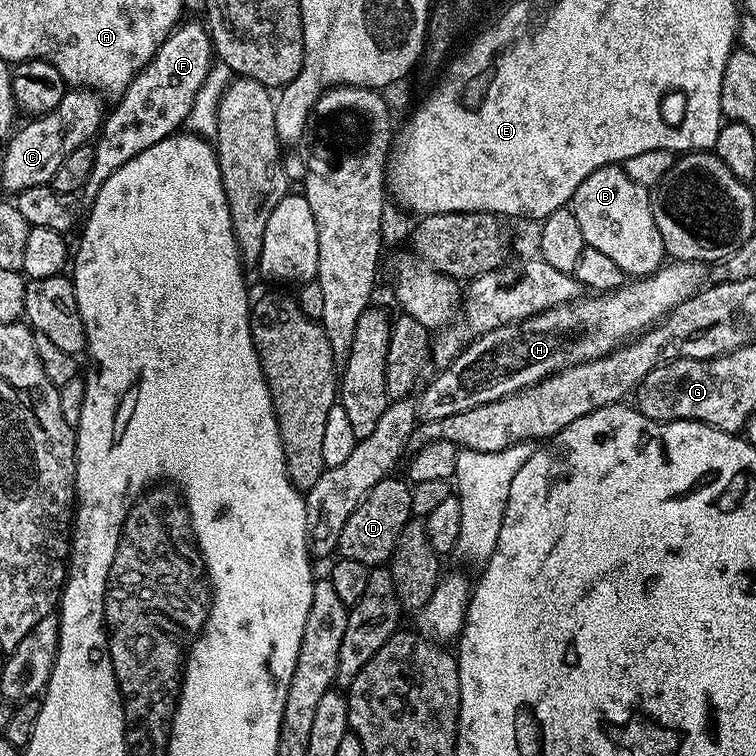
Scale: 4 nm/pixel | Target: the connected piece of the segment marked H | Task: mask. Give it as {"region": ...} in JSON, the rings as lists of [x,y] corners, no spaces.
{"region":[[[694,260],[668,262],[661,266],[659,270],[652,273],[652,275],[636,278],[631,282],[625,282],[615,291],[589,295],[589,300],[584,300],[585,298],[577,298],[573,300],[571,304],[563,304],[557,308],[551,308],[537,316],[531,316],[525,320],[519,320],[517,324],[498,326],[498,330],[490,330],[486,334],[482,334],[479,338],[473,340],[472,343],[467,344],[467,346],[463,348],[457,363],[451,364],[448,368],[439,369],[439,371],[435,373],[437,376],[425,386],[424,393],[422,393],[421,396],[418,396],[419,419],[421,421],[426,421],[437,420],[438,418],[450,418],[450,414],[462,414],[462,410],[474,410],[474,406],[486,406],[488,402],[498,402],[500,398],[506,398],[523,388],[529,388],[535,384],[541,384],[547,376],[552,376],[555,372],[560,372],[564,368],[569,368],[570,366],[581,364],[582,362],[590,362],[594,358],[602,358],[606,354],[610,354],[616,348],[620,348],[630,340],[635,340],[636,337],[642,335],[643,332],[647,332],[648,329],[655,327],[660,321],[664,320],[665,317],[668,317],[680,303],[686,302],[687,299],[691,298],[691,296],[695,295],[700,289],[704,288],[706,284],[706,280],[704,280],[704,268],[705,265],[703,263]]]}

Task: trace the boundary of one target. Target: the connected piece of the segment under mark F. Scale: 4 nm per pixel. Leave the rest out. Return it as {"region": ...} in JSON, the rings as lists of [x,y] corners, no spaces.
{"region":[[[185,19],[176,25],[171,34],[156,51],[155,58],[134,78],[124,95],[119,97],[116,109],[109,111],[104,123],[94,140],[96,157],[90,170],[90,178],[82,189],[85,201],[91,202],[98,190],[130,158],[142,150],[150,150],[168,136],[179,133],[185,127],[194,98],[206,82],[206,74],[214,63],[212,37],[205,25],[196,20]]]}

